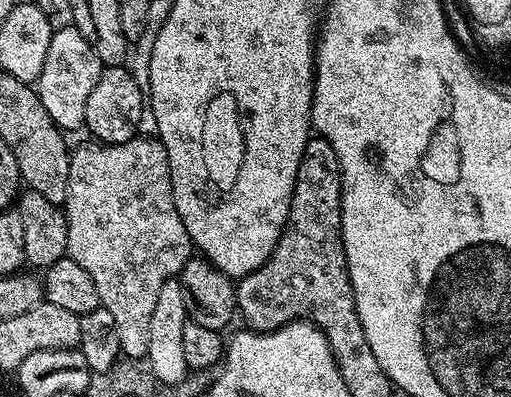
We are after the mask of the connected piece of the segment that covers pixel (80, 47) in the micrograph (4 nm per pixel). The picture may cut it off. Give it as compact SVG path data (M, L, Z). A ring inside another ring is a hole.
M72 25L58 26L51 37L51 45L47 49L47 57L43 61L43 73L39 73L35 90L39 101L43 101L43 109L60 127L62 132L81 131L85 125L87 97L91 97L91 89L95 89L95 81L99 81L103 64L91 45L87 45L87 37L79 33Z

